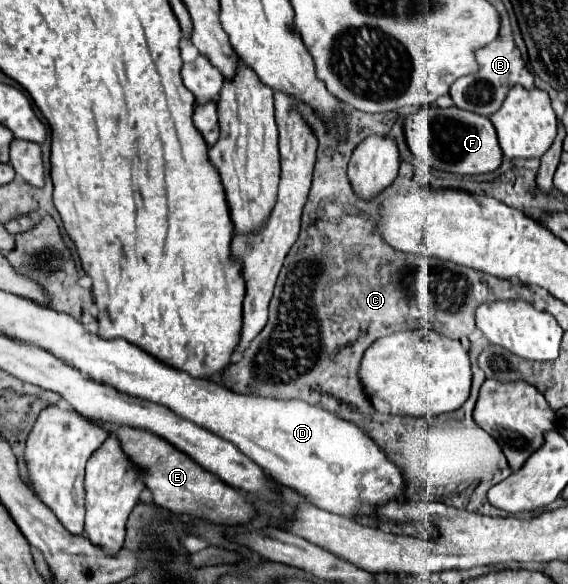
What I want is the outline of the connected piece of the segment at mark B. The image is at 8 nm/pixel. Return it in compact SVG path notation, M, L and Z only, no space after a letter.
M497 38L497 40L489 42L487 46L475 50L475 60L479 64L477 74L469 74L469 76L459 78L455 84L451 84L451 90L449 90L449 96L453 98L455 106L461 110L481 114L481 116L491 116L501 108L507 92L515 84L521 84L525 88L533 88L533 74L529 72L519 48L511 40Z

